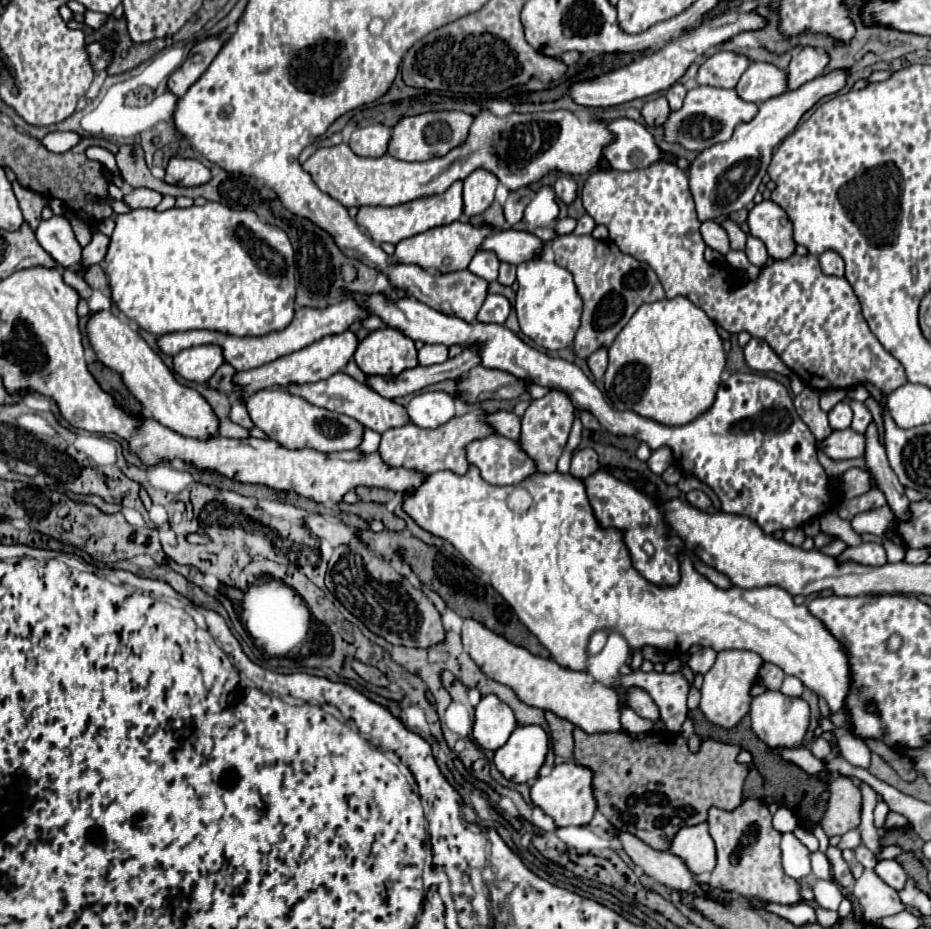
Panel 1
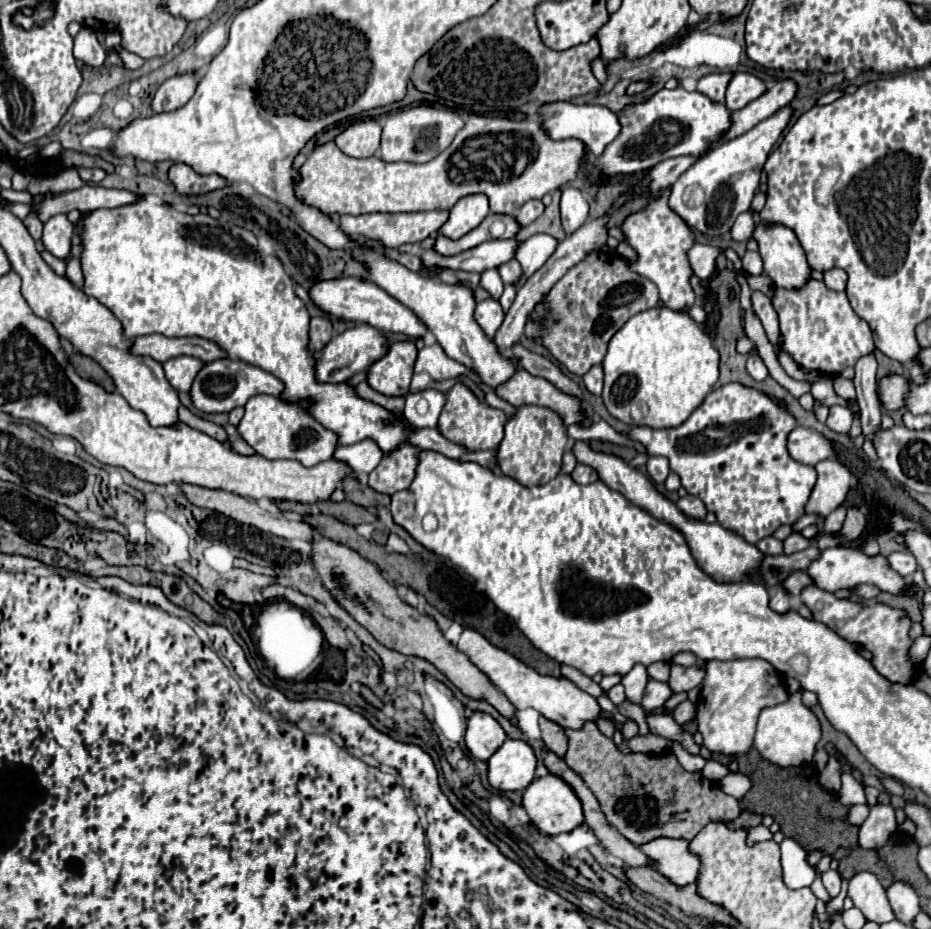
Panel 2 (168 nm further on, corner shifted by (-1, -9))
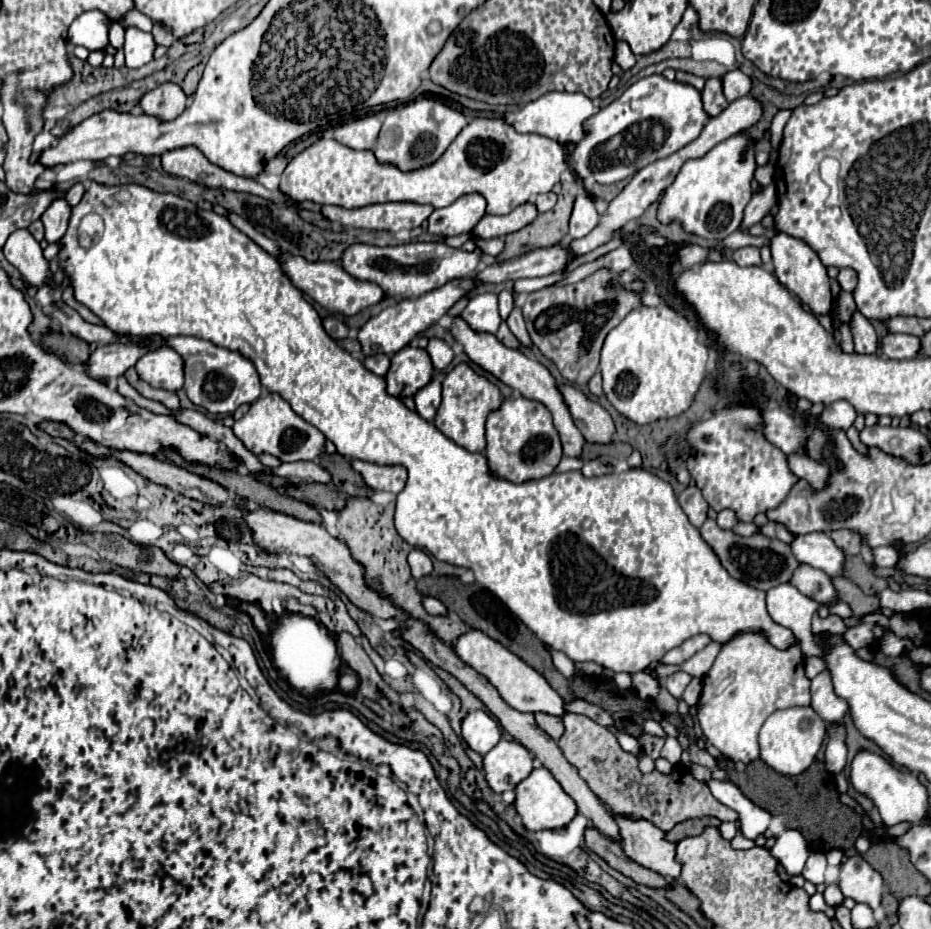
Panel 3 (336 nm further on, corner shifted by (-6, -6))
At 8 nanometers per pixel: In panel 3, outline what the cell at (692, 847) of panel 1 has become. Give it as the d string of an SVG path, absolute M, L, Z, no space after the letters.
M611 814L619 826L621 848L633 862L665 876L679 878L681 866L675 862L675 844L667 842L663 832L649 820L635 820L625 814Z

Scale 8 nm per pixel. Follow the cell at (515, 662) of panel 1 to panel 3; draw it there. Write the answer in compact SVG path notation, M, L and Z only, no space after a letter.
M469 630L455 642L455 654L475 668L481 676L485 676L499 692L499 696L515 710L519 712L547 712L553 716L563 716L563 700L561 696L541 678L537 670L527 666L519 656L509 652L505 646L501 646L497 640L489 638L481 630Z

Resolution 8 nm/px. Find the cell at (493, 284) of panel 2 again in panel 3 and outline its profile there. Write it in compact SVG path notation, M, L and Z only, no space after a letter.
M503 290L499 294L499 316L503 320L507 320L511 310L513 310L513 294L511 294L511 290Z

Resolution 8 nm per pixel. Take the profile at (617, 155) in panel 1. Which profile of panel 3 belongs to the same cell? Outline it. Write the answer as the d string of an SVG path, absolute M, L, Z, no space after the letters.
M549 92L545 96L541 96L535 102L525 104L521 110L515 112L505 112L503 120L513 126L517 132L533 132L533 134L541 134L547 136L555 142L561 144L573 144L579 142L585 132L583 132L583 122L585 118L597 114L597 106L593 106L593 102L589 98L585 98L585 94L569 94L569 92Z

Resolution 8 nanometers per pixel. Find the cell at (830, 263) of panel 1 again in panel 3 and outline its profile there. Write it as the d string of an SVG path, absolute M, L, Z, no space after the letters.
M841 268L837 280L845 292L853 292L857 286L857 272L853 268Z

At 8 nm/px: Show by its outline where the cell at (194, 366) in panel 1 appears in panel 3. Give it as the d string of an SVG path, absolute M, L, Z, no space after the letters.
M157 348L143 354L135 364L137 374L153 388L181 390L183 388L183 366L181 356L169 348Z

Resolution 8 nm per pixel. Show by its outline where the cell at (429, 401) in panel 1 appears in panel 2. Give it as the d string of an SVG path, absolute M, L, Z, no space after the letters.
M426 389L420 393L406 395L406 407L404 407L404 417L414 425L414 427L438 427L440 413L446 405L444 393L436 389Z

